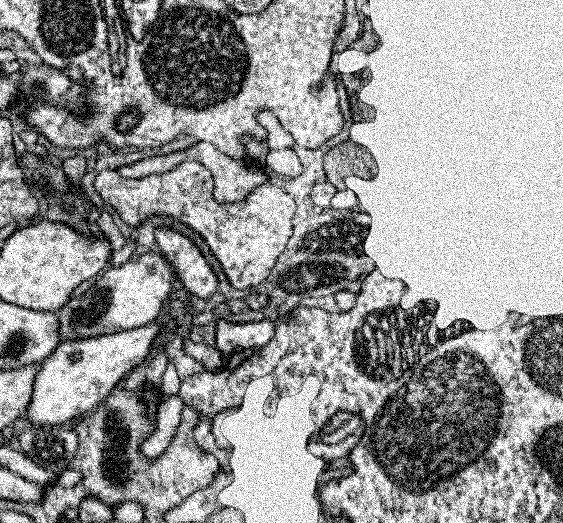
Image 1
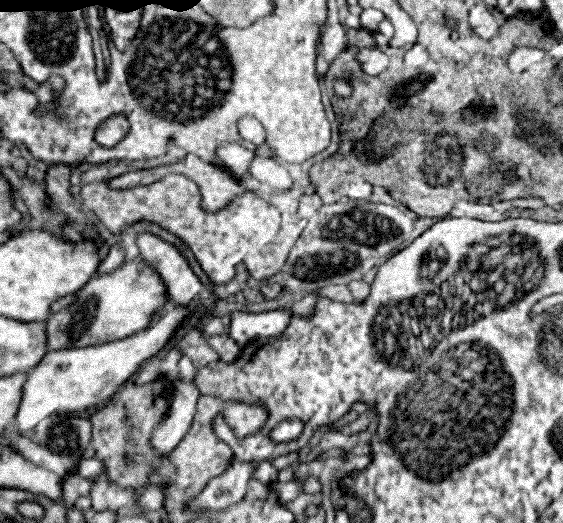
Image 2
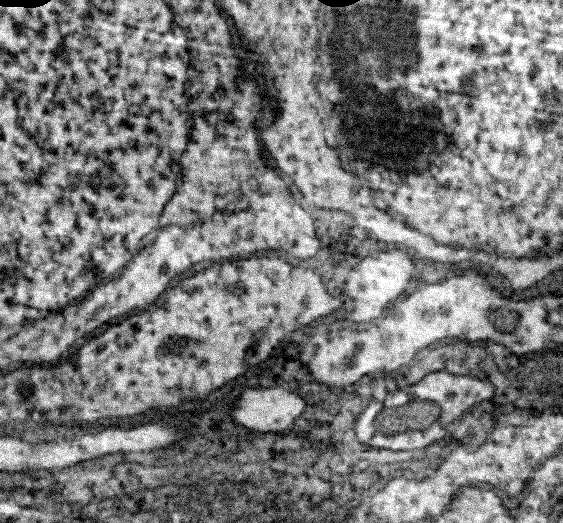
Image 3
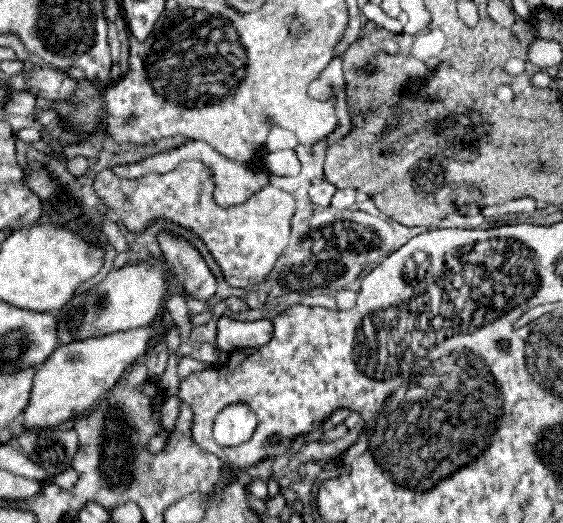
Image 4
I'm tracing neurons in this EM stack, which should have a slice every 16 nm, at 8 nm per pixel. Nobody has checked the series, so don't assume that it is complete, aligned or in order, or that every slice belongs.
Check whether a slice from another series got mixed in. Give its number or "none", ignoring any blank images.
3

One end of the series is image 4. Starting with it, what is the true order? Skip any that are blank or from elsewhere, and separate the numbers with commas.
4, 1, 2

